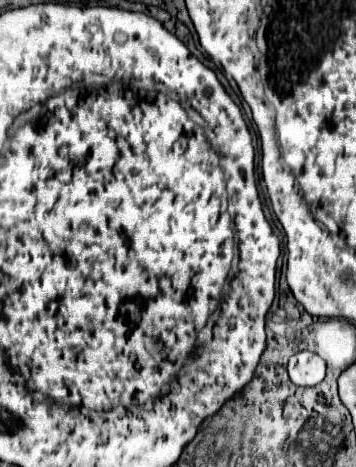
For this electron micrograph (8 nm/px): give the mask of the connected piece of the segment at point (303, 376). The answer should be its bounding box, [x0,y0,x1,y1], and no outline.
[288,350,326,386]

